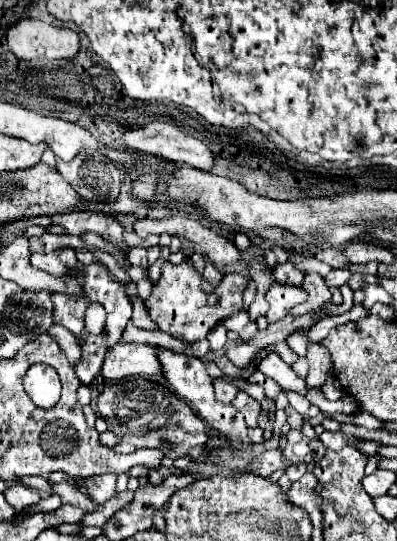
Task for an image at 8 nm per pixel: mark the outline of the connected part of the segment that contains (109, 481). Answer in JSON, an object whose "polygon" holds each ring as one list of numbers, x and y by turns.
{"polygon":[[101,474,101,476,87,476,81,482,81,488,87,492,87,496,97,502,103,504,107,502,111,496,115,496,115,474]]}

